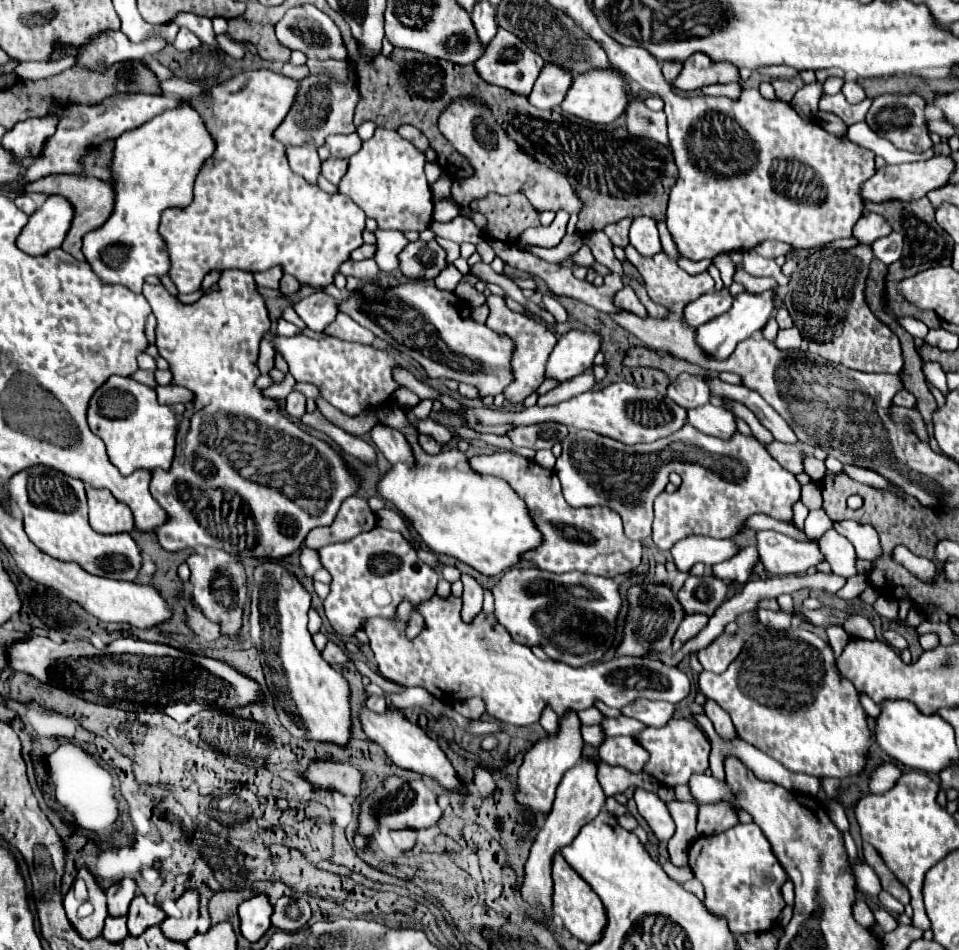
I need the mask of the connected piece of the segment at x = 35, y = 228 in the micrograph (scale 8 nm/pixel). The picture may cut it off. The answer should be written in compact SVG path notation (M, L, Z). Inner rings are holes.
M50 195L22 229L18 247L22 247L22 251L30 255L42 255L50 249L60 247L70 229L72 217L74 209L70 201L58 195Z

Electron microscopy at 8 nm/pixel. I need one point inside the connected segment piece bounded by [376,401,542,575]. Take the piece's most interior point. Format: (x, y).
(476, 518)

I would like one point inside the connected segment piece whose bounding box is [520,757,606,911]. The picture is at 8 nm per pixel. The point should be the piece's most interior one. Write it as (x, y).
(579, 798)

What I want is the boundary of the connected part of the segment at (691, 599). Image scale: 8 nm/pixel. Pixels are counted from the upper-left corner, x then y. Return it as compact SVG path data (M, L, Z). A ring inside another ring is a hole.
M704 573L700 577L690 575L684 587L678 591L678 599L686 613L704 613L714 615L718 605L728 595L728 583L712 573Z

